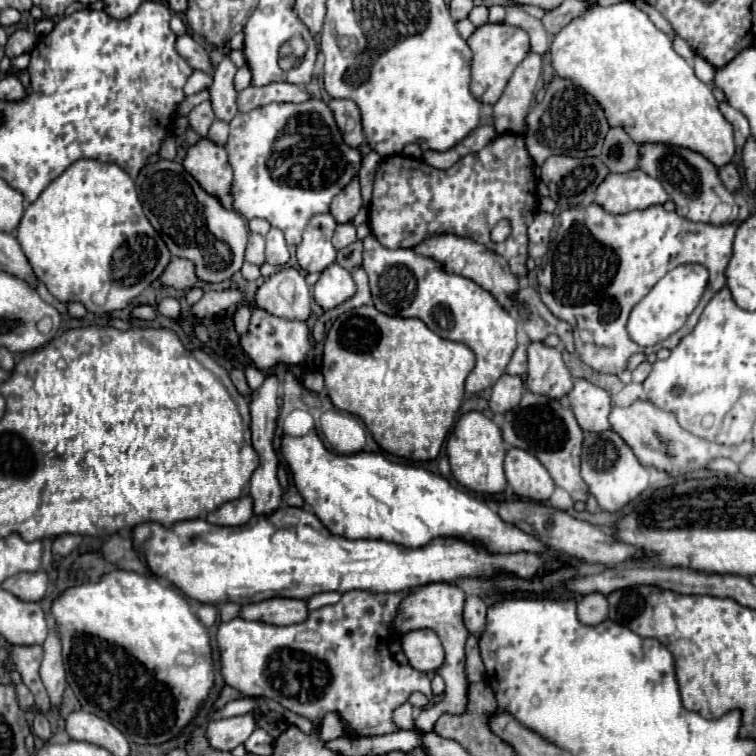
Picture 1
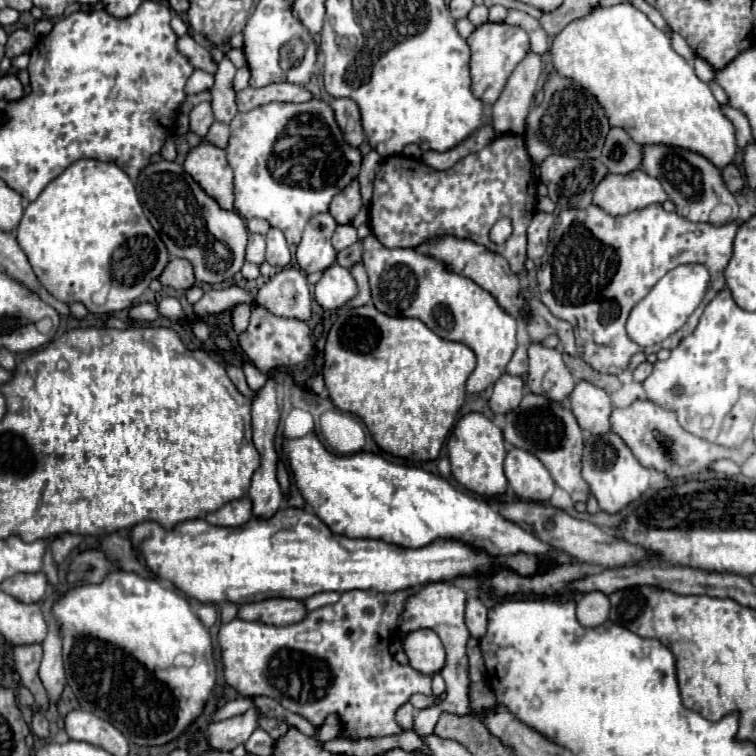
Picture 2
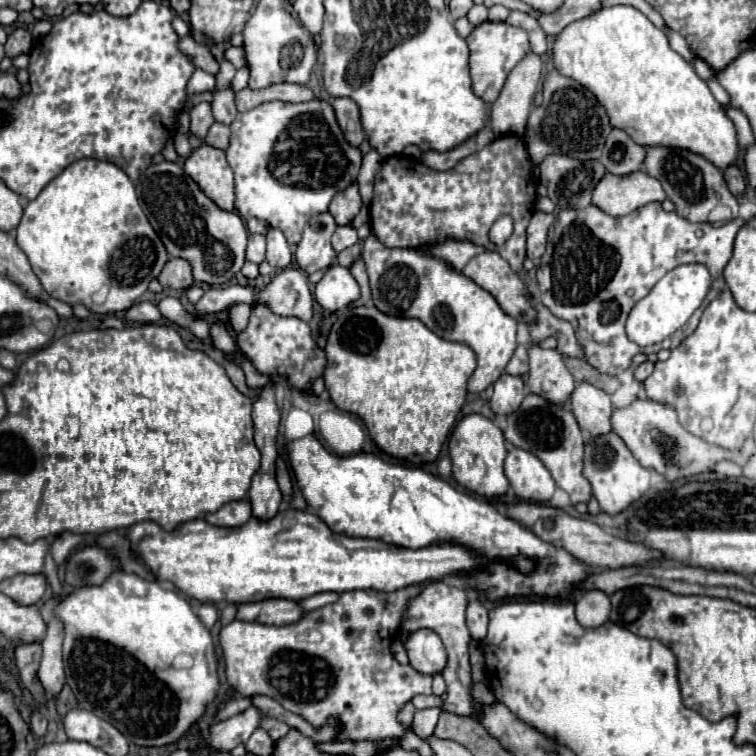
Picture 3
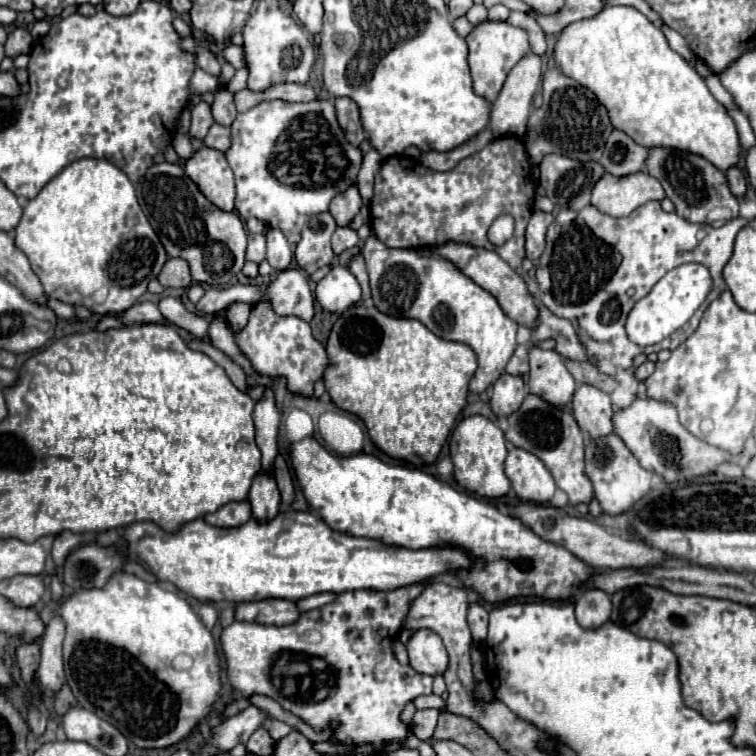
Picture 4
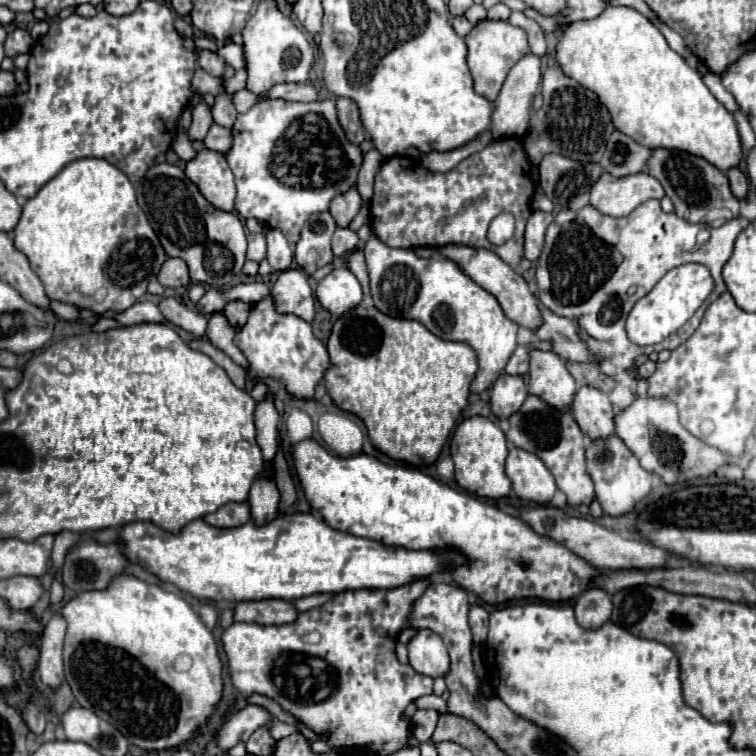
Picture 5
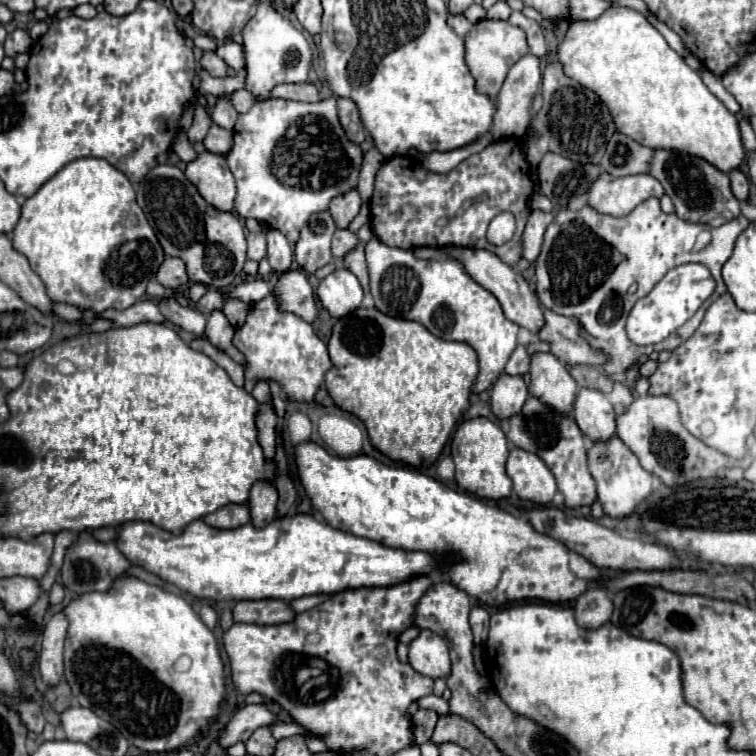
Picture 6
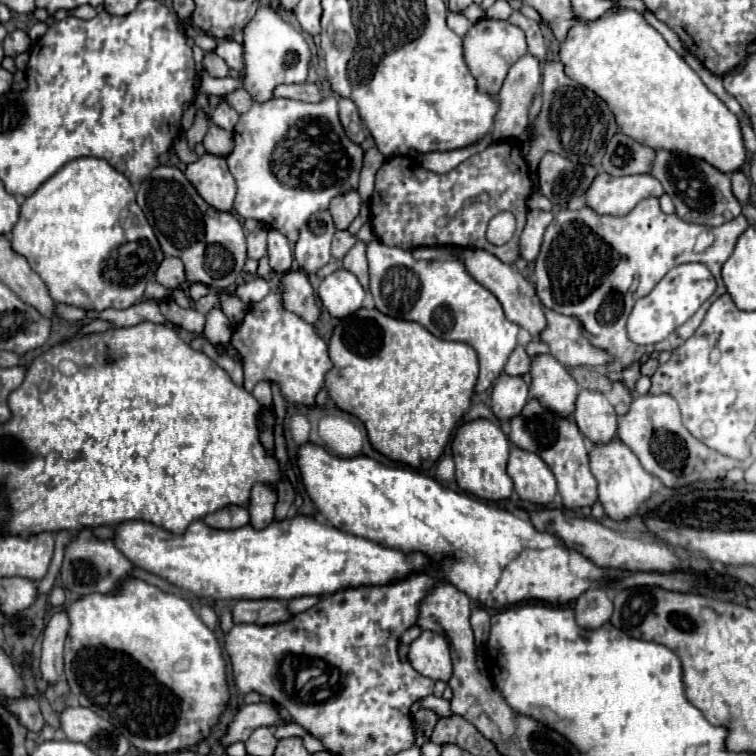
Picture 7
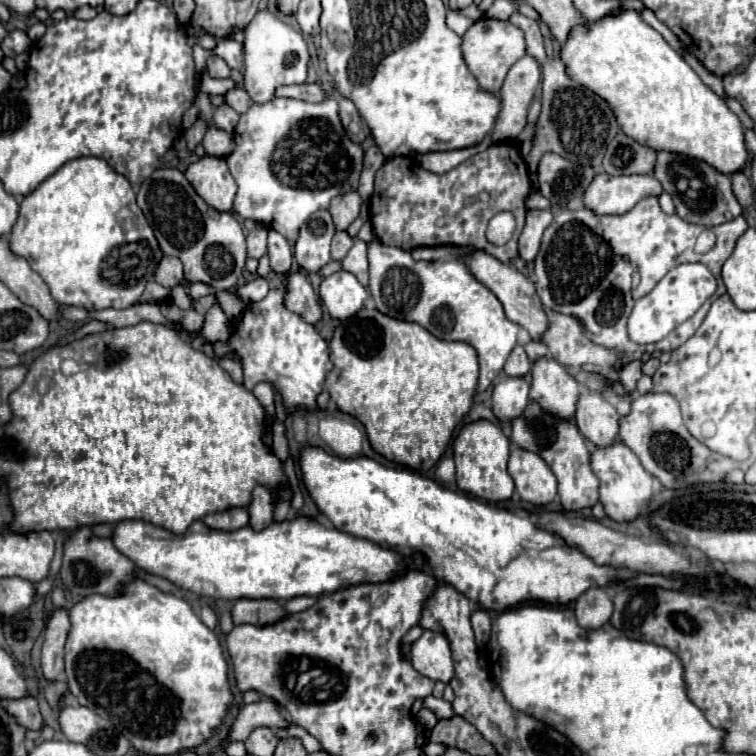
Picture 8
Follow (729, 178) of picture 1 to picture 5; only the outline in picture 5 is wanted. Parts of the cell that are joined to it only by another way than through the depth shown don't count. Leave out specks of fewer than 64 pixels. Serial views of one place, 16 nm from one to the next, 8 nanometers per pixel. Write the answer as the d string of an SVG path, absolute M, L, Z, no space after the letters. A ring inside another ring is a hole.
M732 168L728 172L728 178L730 178L730 188L732 188L732 194L738 198L738 200L744 200L748 196L748 180L746 176L738 170L738 168Z

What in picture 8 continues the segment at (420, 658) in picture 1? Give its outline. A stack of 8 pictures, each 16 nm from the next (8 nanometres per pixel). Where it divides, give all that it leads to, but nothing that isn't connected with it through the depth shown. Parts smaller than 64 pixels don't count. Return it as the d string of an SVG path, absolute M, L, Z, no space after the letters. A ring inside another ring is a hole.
M424 630L424 634L412 644L410 650L412 666L434 682L448 684L454 678L454 660L450 642L444 634Z

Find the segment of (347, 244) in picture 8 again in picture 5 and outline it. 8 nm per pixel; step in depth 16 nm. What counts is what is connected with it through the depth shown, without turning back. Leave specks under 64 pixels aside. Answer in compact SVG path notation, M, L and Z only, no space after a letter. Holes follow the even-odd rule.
M338 228L332 236L332 252L336 258L342 258L348 250L352 250L354 246L358 246L358 236L356 232L348 230L348 228Z

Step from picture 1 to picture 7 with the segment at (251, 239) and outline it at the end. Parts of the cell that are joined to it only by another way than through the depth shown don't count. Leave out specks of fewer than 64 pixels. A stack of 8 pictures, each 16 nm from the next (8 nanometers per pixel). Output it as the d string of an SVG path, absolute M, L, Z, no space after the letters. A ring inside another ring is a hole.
M266 228L248 234L248 258L260 260L262 256L266 256L266 234Z

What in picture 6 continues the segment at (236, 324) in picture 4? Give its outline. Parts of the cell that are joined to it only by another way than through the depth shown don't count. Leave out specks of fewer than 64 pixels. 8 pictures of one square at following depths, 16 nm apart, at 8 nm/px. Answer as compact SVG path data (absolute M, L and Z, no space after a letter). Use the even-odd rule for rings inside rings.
M224 298L222 312L224 312L226 318L230 320L230 324L232 324L234 328L238 328L238 326L244 322L244 316L246 316L246 312L248 312L248 304L244 304L242 300L236 300L236 298Z

